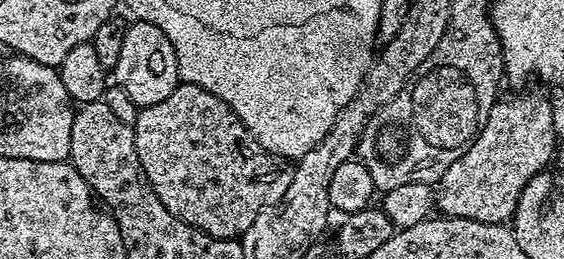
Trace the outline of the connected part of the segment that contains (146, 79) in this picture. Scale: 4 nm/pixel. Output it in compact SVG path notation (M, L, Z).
M138 20L130 23L123 34L123 46L119 53L119 62L111 69L116 87L127 90L127 98L135 102L138 109L155 106L155 102L163 102L167 94L177 88L179 77L175 62L175 46L167 42L167 34L159 30L159 26L151 26Z

